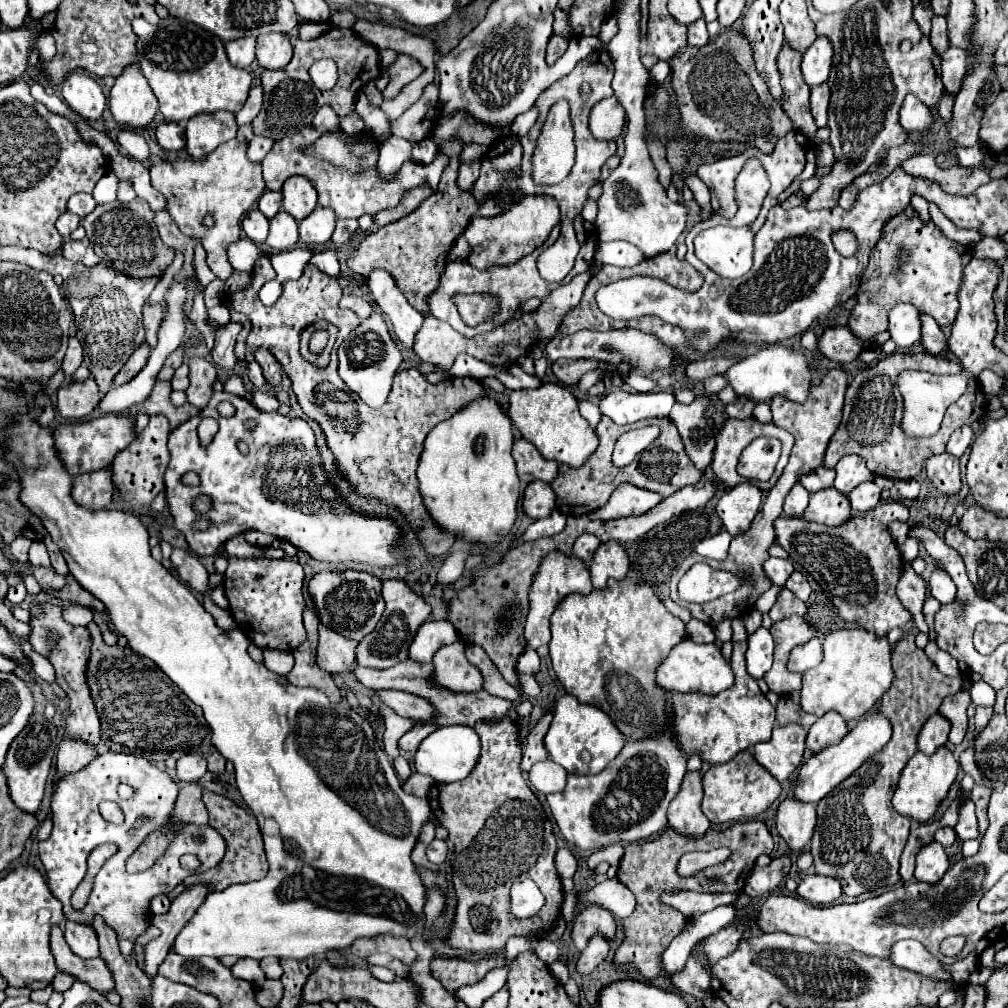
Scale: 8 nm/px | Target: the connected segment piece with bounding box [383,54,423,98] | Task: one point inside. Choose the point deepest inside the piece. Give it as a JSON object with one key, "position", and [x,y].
{"position":[404,69]}

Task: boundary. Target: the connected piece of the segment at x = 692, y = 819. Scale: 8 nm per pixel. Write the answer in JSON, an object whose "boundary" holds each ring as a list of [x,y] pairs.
{"boundary":[[[699,770],[687,772],[679,794],[669,804],[669,810],[667,810],[669,826],[681,834],[703,836],[705,830],[711,826],[705,814],[701,812],[701,798],[703,798],[701,778],[703,774]]]}

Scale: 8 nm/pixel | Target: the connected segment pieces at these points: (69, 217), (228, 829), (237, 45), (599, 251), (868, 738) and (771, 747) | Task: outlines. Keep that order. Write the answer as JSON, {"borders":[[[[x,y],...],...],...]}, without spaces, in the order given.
{"borders":[[[[65,212],[65,214],[57,220],[57,230],[59,230],[59,234],[61,234],[63,238],[69,238],[69,234],[79,228],[79,222],[81,222],[81,218],[77,218],[73,212]]],[[[203,792],[203,800],[209,812],[209,826],[215,828],[225,844],[227,844],[227,852],[221,860],[221,864],[217,864],[215,868],[189,876],[185,886],[203,882],[203,884],[211,884],[215,890],[223,890],[231,884],[241,884],[241,882],[251,882],[251,880],[261,880],[267,874],[267,860],[265,860],[265,850],[263,850],[263,838],[259,832],[259,824],[257,818],[253,814],[249,814],[247,810],[239,808],[237,804],[233,804],[231,800],[217,796],[213,792]]],[[[253,36],[225,42],[227,56],[229,56],[231,64],[235,64],[237,68],[249,68],[249,64],[255,60],[255,48],[256,38]]],[[[623,240],[599,242],[595,251],[595,260],[601,264],[613,266],[637,266],[645,260],[645,254],[637,246]]],[[[869,714],[855,728],[851,728],[849,734],[839,744],[833,744],[833,746],[817,752],[817,754],[813,754],[813,756],[809,756],[805,760],[805,764],[799,770],[797,782],[795,782],[793,798],[801,800],[801,802],[817,804],[837,784],[841,784],[847,776],[851,776],[869,756],[877,754],[889,742],[889,738],[891,738],[891,724],[889,724],[889,720],[885,716],[881,716],[881,714]]],[[[801,724],[775,726],[769,742],[753,746],[753,756],[763,764],[779,782],[801,766],[805,752],[807,730]]]]}

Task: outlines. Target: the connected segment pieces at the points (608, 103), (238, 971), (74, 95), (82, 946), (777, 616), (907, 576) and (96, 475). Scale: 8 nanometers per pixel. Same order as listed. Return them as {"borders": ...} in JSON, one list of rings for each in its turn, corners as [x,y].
{"borders":[[[[615,96],[597,102],[589,114],[589,130],[599,140],[615,140],[625,124],[625,110]]],[[[241,958],[237,960],[233,966],[231,966],[231,972],[235,978],[241,978],[241,980],[247,980],[251,982],[253,986],[261,986],[265,982],[265,974],[263,970],[259,968],[259,962],[257,960],[251,960],[251,958]]],[[[79,72],[69,74],[63,82],[61,94],[69,108],[73,108],[73,112],[77,112],[85,120],[97,120],[105,112],[107,98],[103,96],[101,86],[91,76]]],[[[67,920],[65,924],[65,940],[69,948],[81,956],[81,958],[93,958],[99,956],[99,946],[97,946],[97,934],[89,924],[77,924],[73,920]]],[[[783,588],[783,590],[779,592],[777,602],[775,602],[773,608],[769,610],[769,616],[771,616],[773,622],[777,622],[777,620],[783,620],[783,618],[787,618],[787,616],[791,616],[791,614],[803,616],[805,612],[807,612],[805,602],[801,602],[793,592],[789,592],[787,588]]],[[[905,564],[903,566],[903,572],[901,572],[901,578],[897,582],[897,598],[901,600],[901,604],[913,614],[913,620],[917,624],[917,628],[921,632],[927,632],[927,624],[925,624],[925,618],[921,614],[921,608],[923,608],[923,602],[927,598],[927,584],[923,580],[923,576],[919,576],[911,564]]],[[[109,468],[91,472],[91,474],[81,474],[73,482],[73,492],[71,496],[75,502],[87,506],[87,508],[107,508],[113,498],[113,472]]]]}

